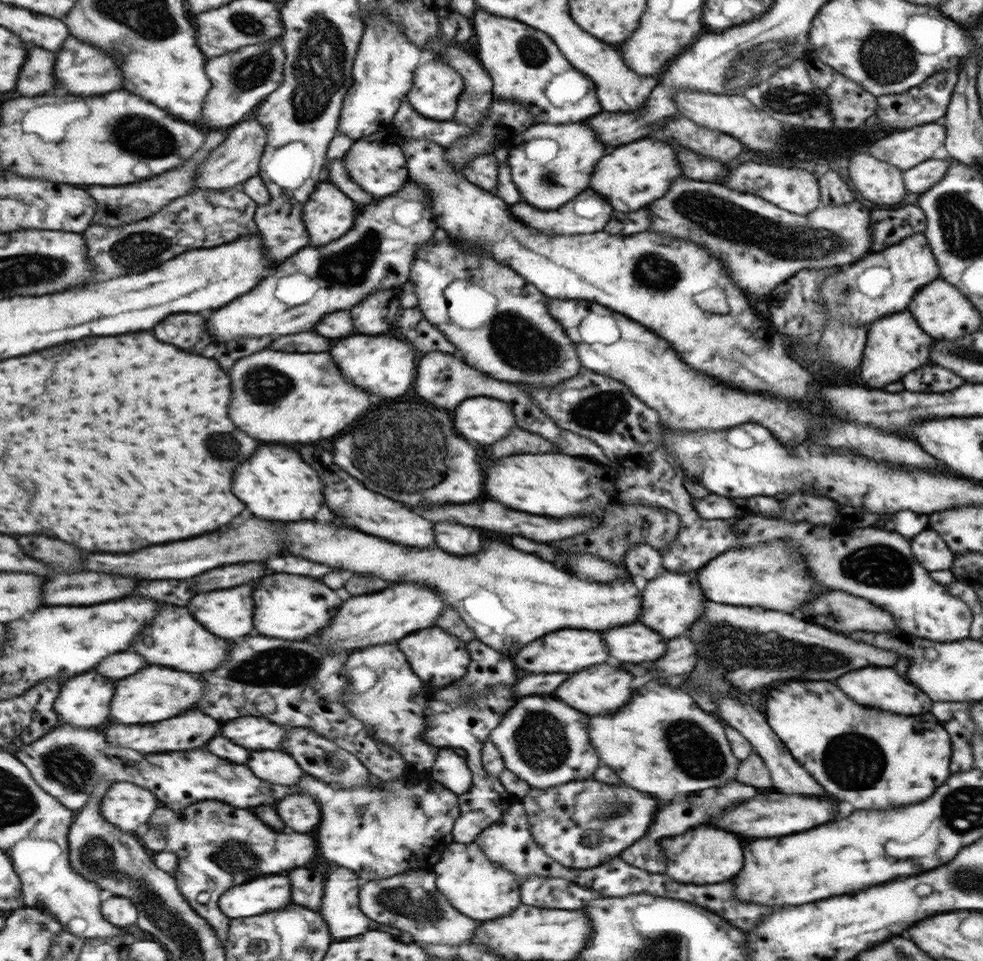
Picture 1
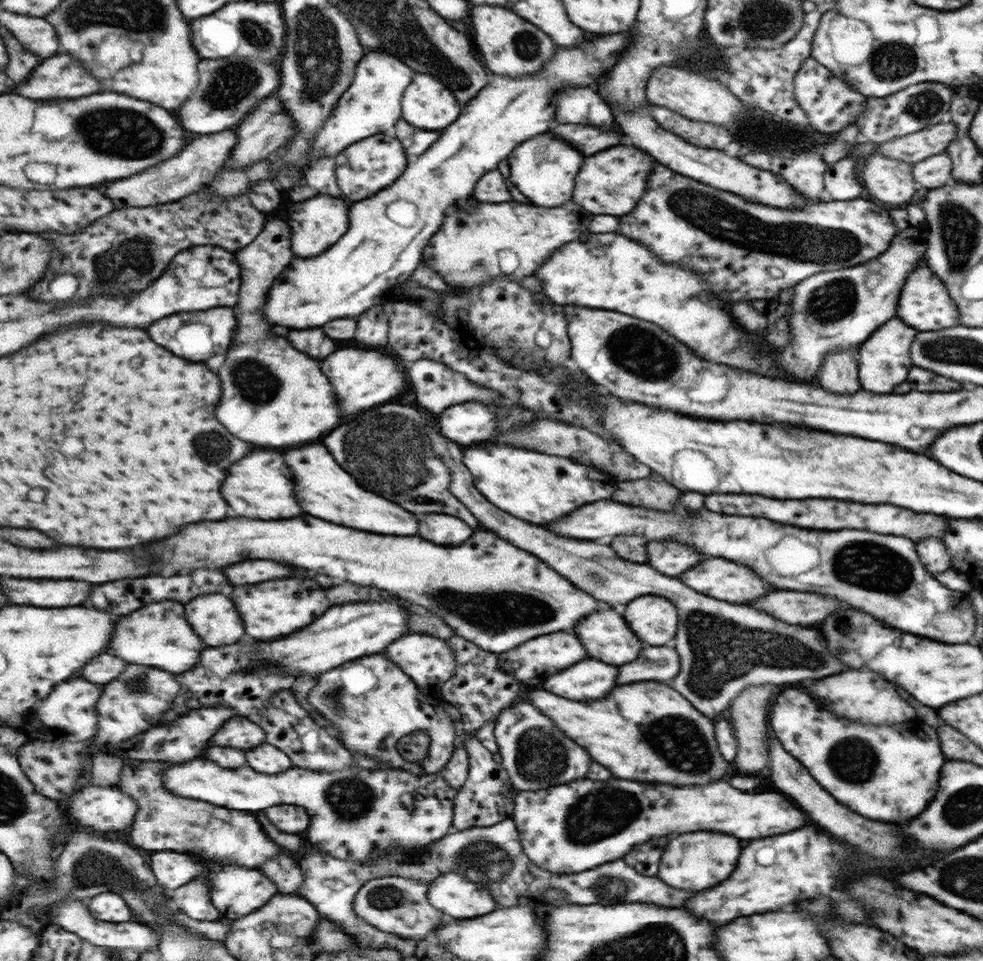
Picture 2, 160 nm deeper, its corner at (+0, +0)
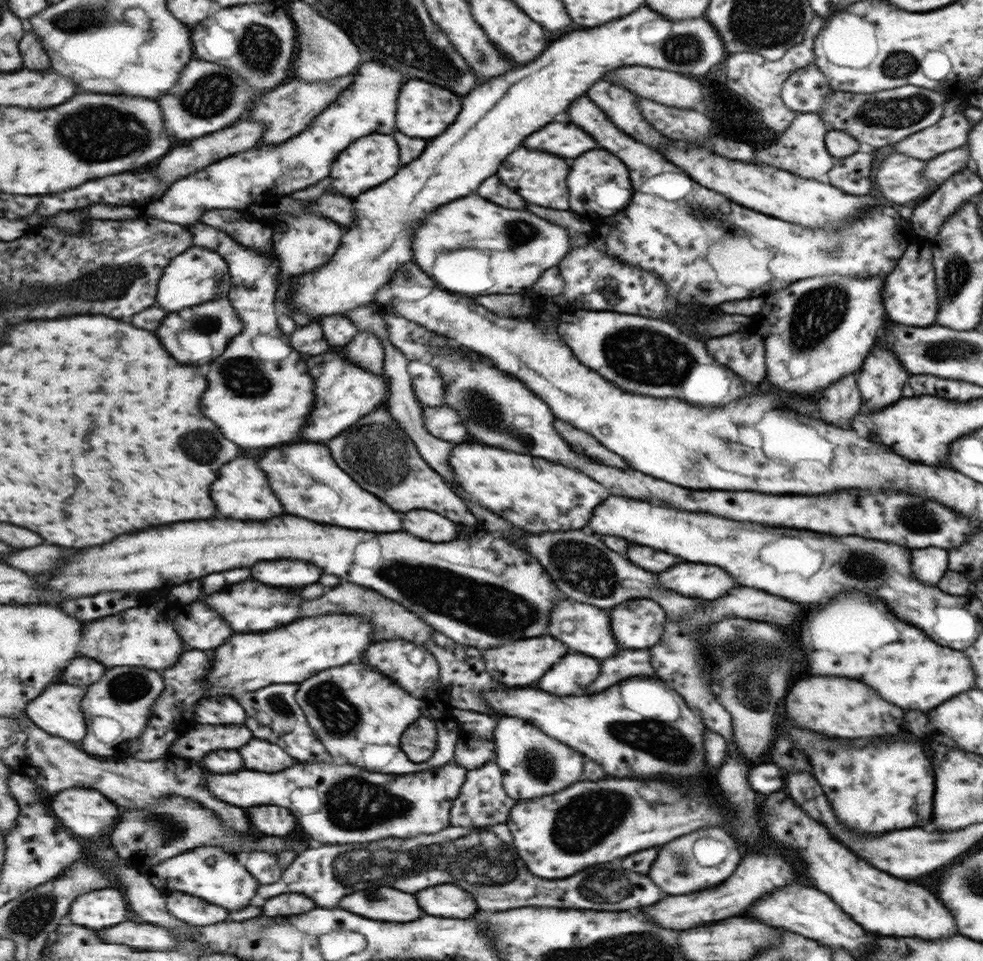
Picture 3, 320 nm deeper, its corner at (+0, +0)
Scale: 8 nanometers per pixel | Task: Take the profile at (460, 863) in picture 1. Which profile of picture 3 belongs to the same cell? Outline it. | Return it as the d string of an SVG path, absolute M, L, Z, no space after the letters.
M439 884L419 891L419 904L427 915L441 918L471 919L479 912L473 893L457 884Z

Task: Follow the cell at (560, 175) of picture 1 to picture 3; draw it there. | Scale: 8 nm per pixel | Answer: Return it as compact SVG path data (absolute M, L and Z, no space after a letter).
M519 148L519 152L515 152L515 156L509 156L507 164L503 164L503 168L499 170L499 178L509 188L513 188L523 200L543 208L565 211L569 207L569 192L565 188L565 176L569 172L569 162L571 160L561 160L553 154Z

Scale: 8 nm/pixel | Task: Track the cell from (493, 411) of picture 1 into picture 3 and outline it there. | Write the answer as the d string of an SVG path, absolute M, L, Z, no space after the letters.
M425 405L425 424L427 430L433 436L439 436L443 440L451 442L465 442L467 440L468 430L466 424L462 422L462 416L450 406L443 405L440 407L431 407Z

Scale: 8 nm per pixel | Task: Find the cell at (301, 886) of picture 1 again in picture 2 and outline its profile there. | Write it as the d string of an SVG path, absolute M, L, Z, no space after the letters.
M279 856L275 860L269 860L267 866L263 866L263 872L279 886L285 894L297 894L297 890L303 884L303 872L295 866L295 860L289 856Z

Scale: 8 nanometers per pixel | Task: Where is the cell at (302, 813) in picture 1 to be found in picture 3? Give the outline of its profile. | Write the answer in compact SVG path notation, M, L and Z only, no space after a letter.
M259 806L259 808L249 808L247 812L251 816L253 826L257 826L265 834L285 836L297 828L297 818L291 814L289 808L279 808L279 806L263 808L263 806Z

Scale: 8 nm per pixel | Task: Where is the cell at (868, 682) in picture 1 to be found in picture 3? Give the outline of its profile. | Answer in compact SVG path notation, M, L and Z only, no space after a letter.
M813 676L809 680L801 680L791 686L791 696L785 700L783 713L787 713L789 723L797 728L813 730L825 736L839 739L881 737L899 732L904 710L891 706L881 700L869 686L847 680L847 678L831 678L831 676Z

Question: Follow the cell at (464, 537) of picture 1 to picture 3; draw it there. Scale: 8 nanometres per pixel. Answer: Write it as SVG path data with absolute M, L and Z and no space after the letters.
M407 512L403 514L403 530L421 536L423 540L452 541L459 532L459 526L437 512Z

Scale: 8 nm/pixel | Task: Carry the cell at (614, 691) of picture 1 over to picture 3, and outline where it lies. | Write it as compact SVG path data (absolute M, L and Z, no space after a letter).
M567 654L535 686L555 696L571 696L577 690L583 690L589 682L593 682L597 674L599 674L599 660L583 654Z

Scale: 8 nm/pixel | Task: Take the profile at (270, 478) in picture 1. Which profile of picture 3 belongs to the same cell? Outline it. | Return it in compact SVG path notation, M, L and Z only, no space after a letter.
M239 458L239 460L233 460L231 464L227 464L227 468L223 468L219 480L215 480L215 488L211 488L211 496L217 504L217 510L225 518L269 520L273 516L285 514L283 504L271 492L271 486L267 482L267 474L263 470L259 470L257 458Z

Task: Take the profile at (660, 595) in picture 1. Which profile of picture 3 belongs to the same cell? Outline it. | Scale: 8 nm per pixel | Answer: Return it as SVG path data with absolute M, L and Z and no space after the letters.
M646 597L631 599L610 610L611 632L615 632L615 642L619 644L619 648L641 650L641 648L649 648L649 646L659 642L659 634L663 630L666 612L659 606L657 601L649 600Z

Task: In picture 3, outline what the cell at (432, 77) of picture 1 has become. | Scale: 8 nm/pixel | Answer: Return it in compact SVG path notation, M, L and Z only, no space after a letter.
M427 80L406 81L399 96L399 106L397 115L397 128L403 134L409 134L413 138L437 138L443 134L461 112L461 98L453 94L451 89L445 90L442 86L433 84Z

